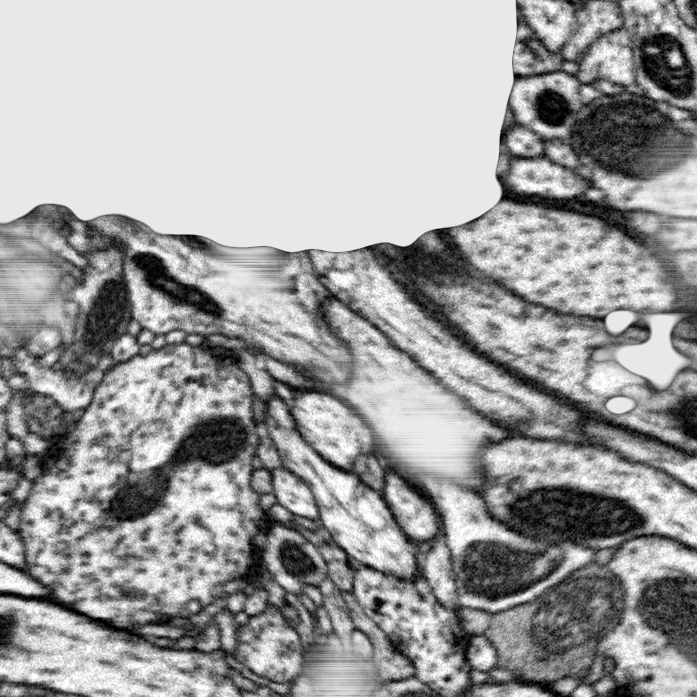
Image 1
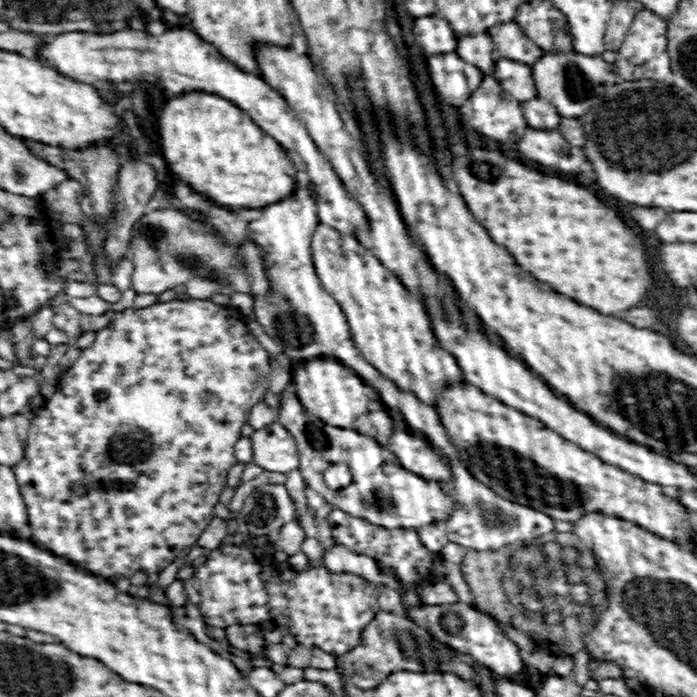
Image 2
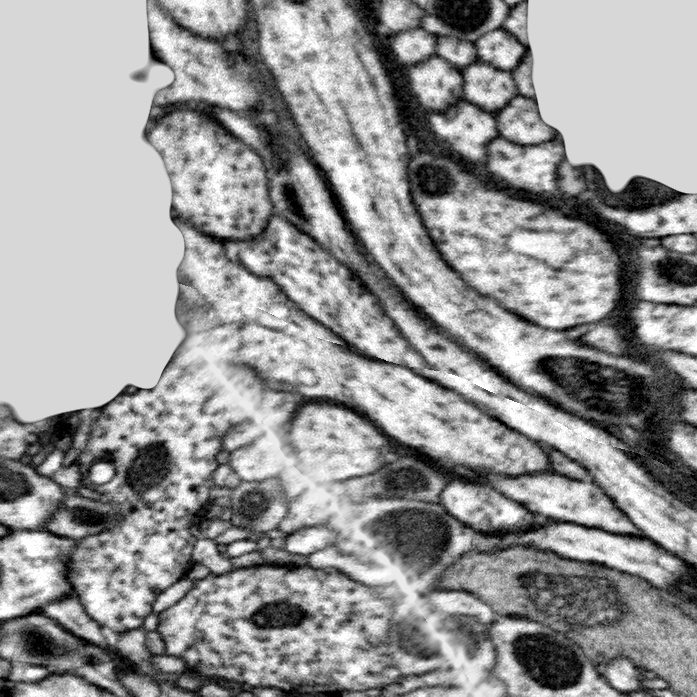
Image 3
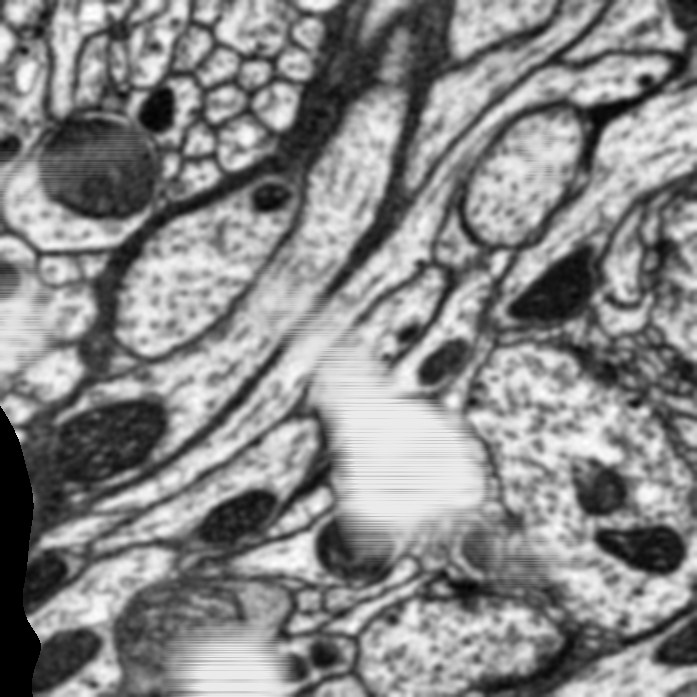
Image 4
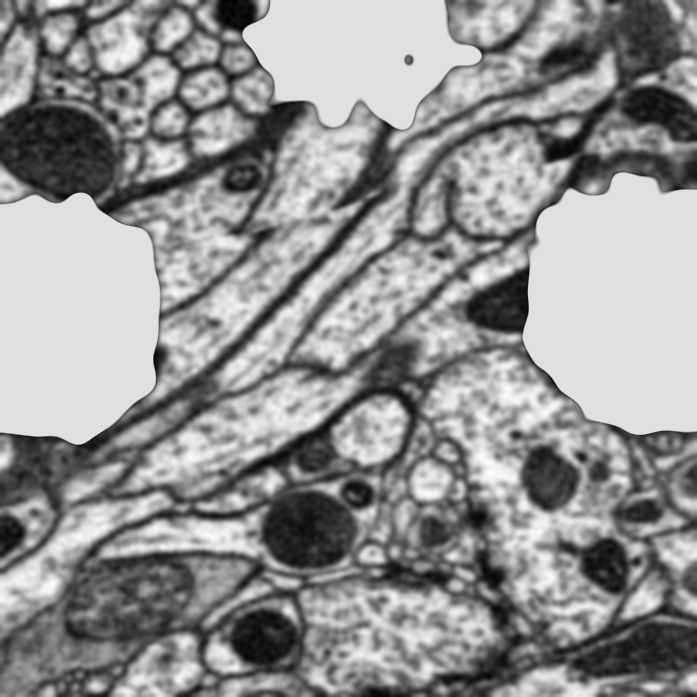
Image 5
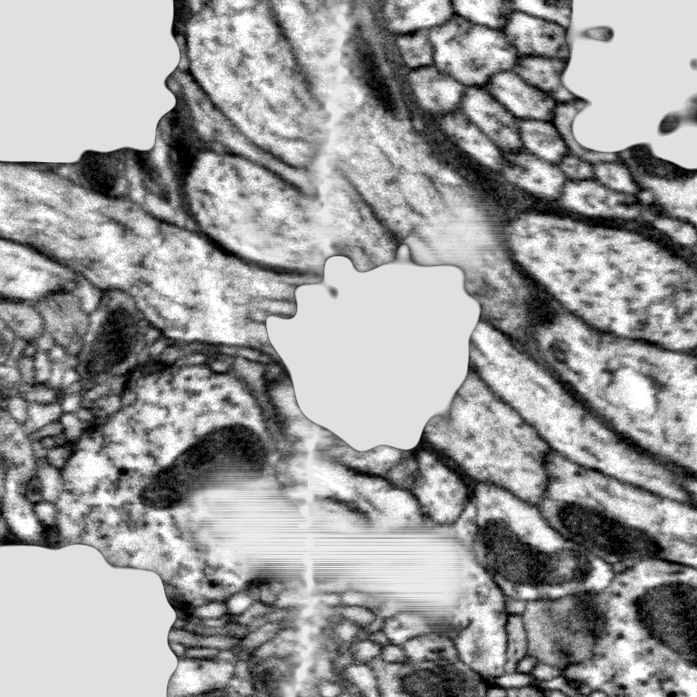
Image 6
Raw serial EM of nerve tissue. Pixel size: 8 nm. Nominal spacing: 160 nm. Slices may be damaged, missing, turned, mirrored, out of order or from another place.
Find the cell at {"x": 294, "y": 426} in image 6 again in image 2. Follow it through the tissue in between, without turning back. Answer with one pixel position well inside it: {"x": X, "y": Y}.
{"x": 384, "y": 494}

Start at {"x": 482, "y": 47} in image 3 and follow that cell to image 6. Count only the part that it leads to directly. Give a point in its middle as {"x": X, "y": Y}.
{"x": 521, "y": 101}

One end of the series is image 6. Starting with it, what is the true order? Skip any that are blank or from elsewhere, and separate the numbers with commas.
6, 1, 2, 4, 5, 3

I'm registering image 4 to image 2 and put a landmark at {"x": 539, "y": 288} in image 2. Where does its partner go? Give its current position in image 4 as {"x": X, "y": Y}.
{"x": 200, "y": 338}

